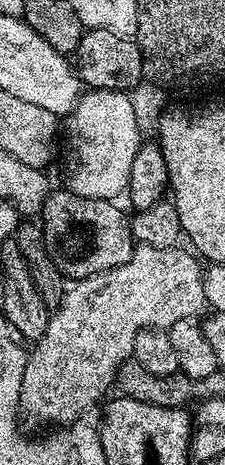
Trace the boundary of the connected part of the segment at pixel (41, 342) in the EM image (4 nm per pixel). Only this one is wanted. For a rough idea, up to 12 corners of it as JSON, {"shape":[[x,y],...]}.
{"shape":[[137,244],[69,284],[28,353],[20,409],[71,423],[140,329],[206,309],[202,267]]}

